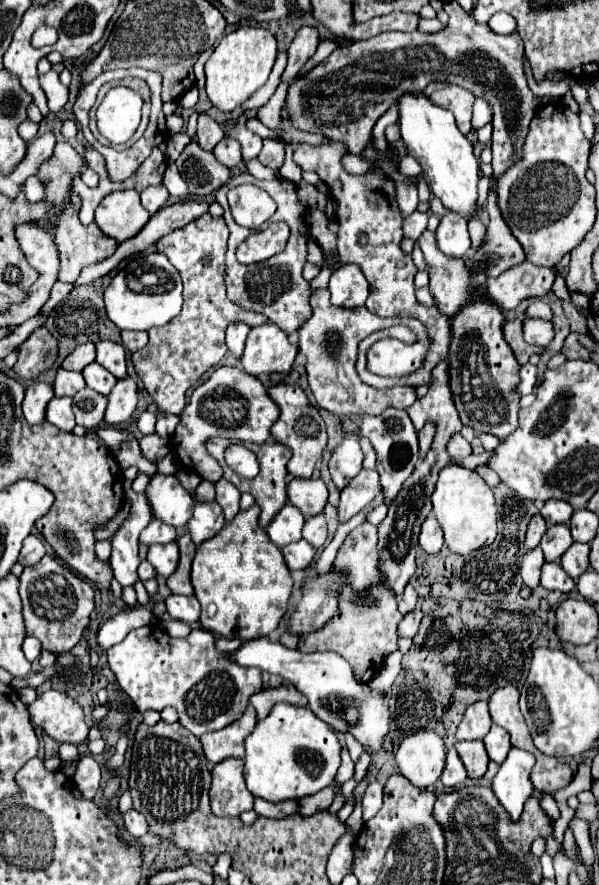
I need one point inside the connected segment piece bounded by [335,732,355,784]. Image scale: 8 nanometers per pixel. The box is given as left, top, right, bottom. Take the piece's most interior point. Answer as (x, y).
(346, 770)

